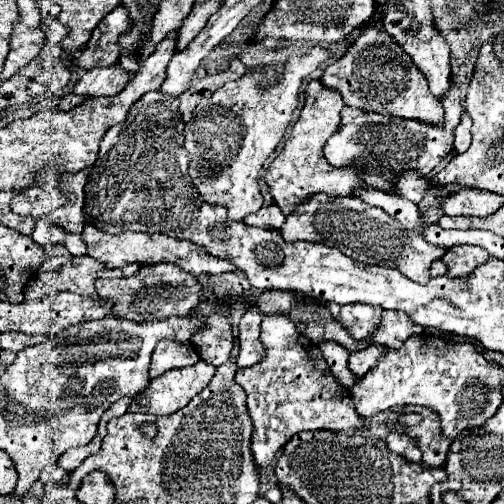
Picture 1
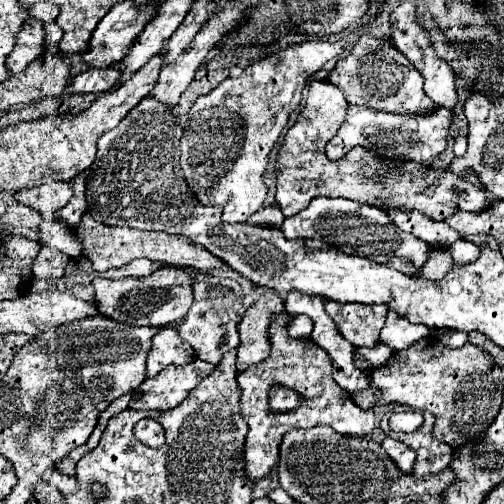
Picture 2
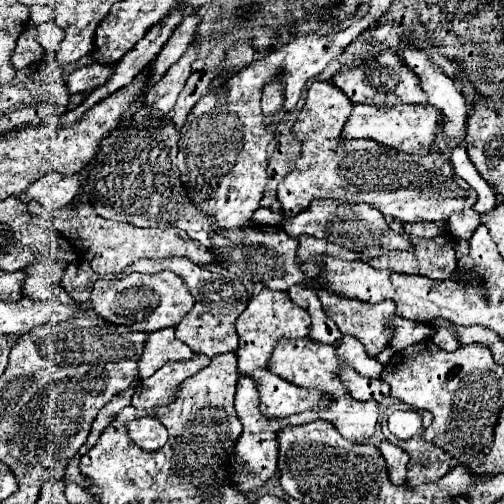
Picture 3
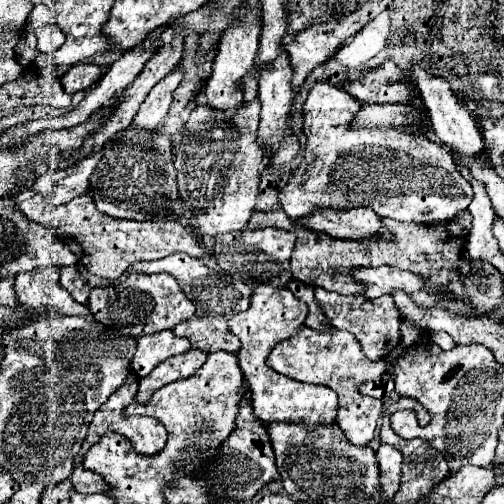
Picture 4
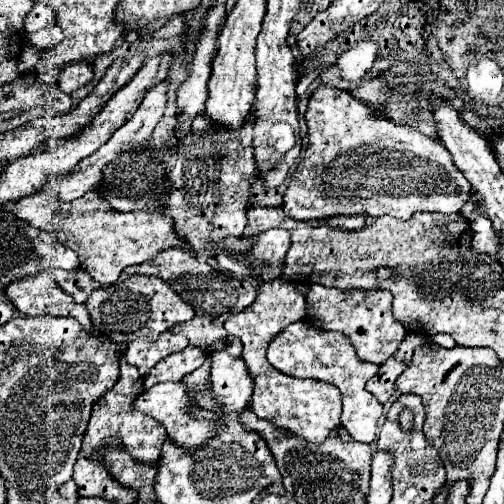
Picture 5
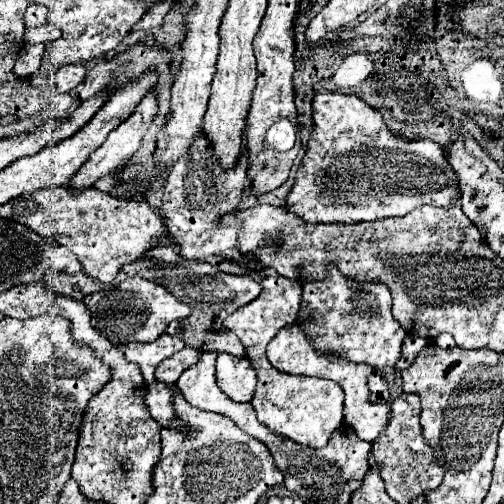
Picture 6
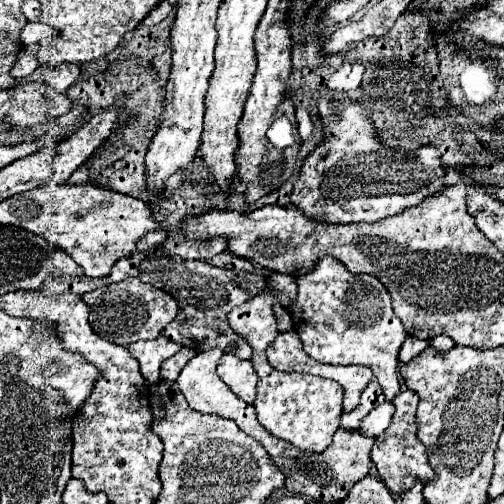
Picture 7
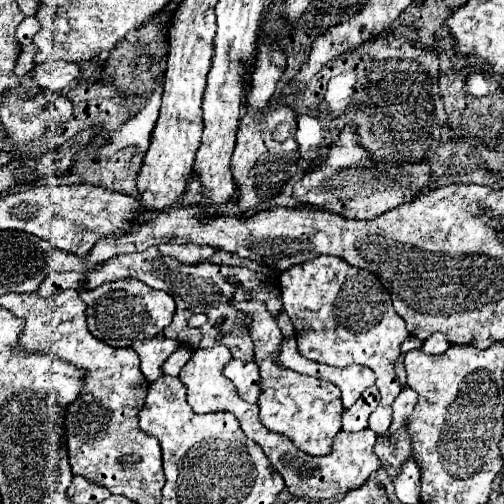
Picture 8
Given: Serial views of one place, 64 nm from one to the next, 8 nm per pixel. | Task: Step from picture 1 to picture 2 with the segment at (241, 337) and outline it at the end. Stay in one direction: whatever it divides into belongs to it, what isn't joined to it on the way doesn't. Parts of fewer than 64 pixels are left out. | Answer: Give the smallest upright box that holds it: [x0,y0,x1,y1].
[236,290,284,372]

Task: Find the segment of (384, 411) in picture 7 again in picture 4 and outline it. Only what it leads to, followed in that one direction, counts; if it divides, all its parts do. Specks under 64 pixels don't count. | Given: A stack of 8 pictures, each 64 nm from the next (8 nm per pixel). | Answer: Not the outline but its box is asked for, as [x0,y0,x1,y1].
[266,328,386,444]

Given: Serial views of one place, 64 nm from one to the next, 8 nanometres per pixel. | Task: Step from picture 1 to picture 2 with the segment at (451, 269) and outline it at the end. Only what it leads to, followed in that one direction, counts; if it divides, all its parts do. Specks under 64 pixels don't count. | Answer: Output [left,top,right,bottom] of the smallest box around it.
[448,240,480,266]

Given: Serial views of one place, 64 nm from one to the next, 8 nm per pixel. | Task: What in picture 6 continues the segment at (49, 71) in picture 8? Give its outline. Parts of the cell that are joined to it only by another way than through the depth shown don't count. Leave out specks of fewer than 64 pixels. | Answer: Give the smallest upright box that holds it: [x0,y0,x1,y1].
[56,64,86,92]

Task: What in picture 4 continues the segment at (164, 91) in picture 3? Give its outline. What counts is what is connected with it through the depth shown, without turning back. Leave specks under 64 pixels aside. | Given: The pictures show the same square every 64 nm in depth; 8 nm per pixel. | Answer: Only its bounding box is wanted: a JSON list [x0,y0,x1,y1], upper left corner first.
[134,66,184,128]

